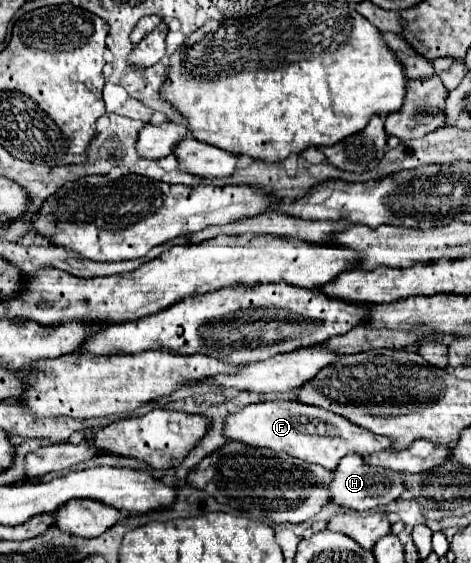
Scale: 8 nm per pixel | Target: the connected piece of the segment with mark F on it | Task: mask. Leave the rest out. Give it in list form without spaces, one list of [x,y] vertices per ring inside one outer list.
[[[263,401],[247,405],[239,413],[227,417],[225,437],[253,447],[267,447],[277,453],[283,451],[307,463],[317,463],[329,471],[333,471],[335,465],[339,465],[339,459],[347,453],[367,457],[391,447],[391,439],[375,435],[349,419],[343,419],[341,415],[333,415],[331,411],[323,411],[299,401]]]

